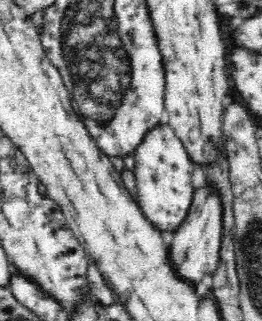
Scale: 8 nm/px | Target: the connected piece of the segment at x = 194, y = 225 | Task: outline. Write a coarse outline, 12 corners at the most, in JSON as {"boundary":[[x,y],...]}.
{"boundary":[[195,189],[173,234],[171,260],[196,286],[217,269],[224,213],[219,191]]}

